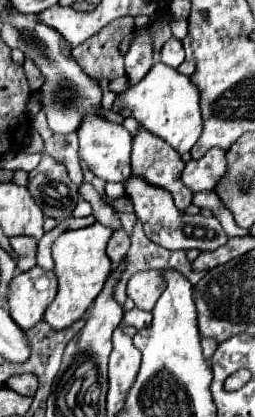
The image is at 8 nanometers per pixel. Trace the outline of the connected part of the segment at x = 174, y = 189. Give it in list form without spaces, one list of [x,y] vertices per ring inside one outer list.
[[[143,130],[135,136],[131,152],[131,168],[143,176],[149,184],[161,186],[173,194],[175,206],[183,212],[191,206],[193,192],[181,182],[185,162],[181,156],[161,138]]]

